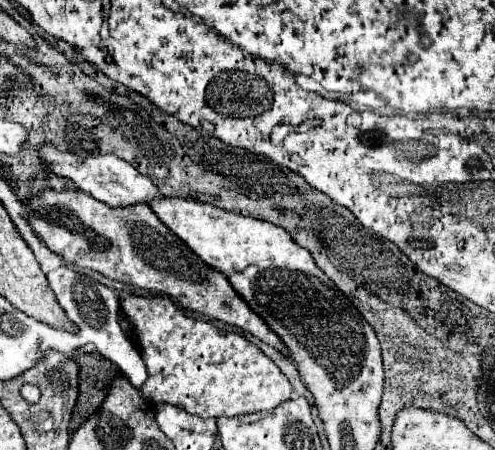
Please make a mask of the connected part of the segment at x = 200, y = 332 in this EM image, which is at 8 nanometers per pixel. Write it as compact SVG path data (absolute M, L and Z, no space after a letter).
M123 289L119 291L119 303L123 317L127 317L133 325L131 341L137 345L147 367L149 377L141 387L141 395L151 403L169 403L185 409L191 415L199 415L203 419L217 419L271 411L291 397L293 389L287 377L257 345L247 341L243 335L233 331L227 333L203 319L187 317L181 309L175 307L175 303L169 297L141 297Z

